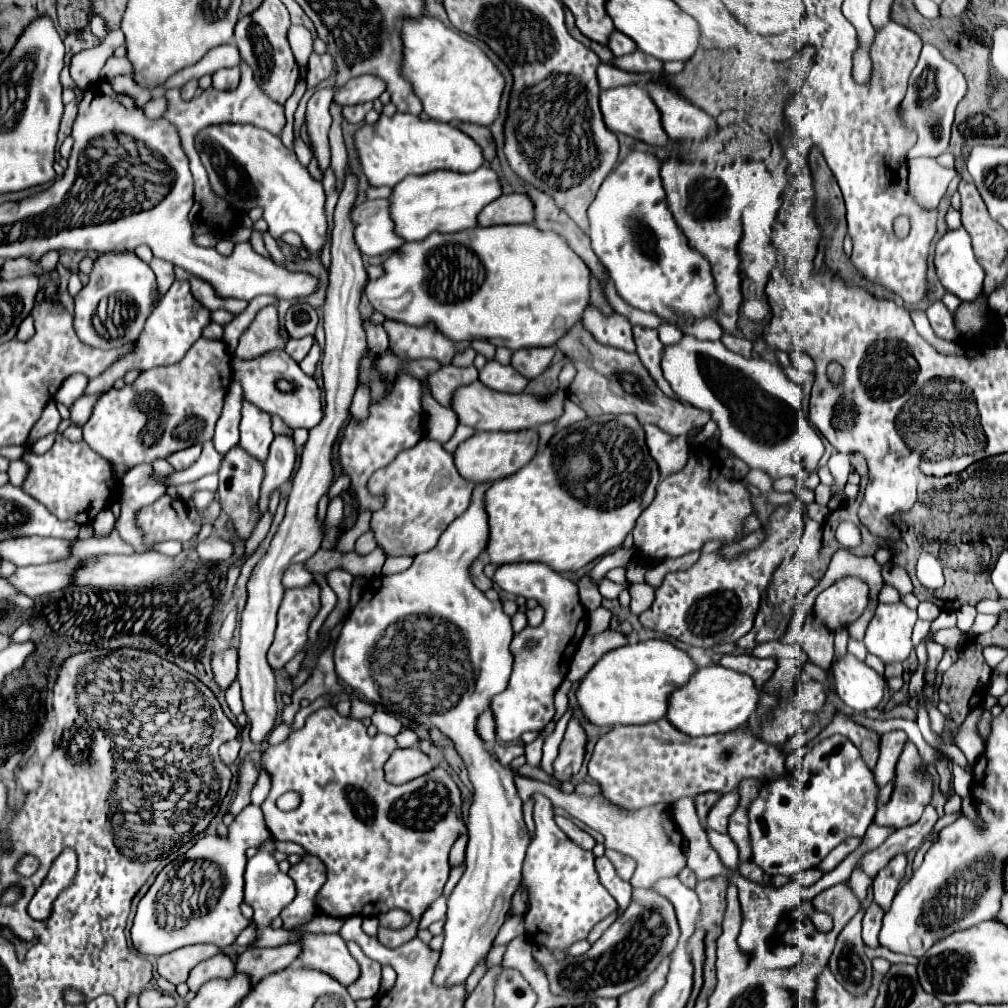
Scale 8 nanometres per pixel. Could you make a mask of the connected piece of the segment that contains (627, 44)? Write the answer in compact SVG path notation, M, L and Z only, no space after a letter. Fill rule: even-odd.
M619 30L611 32L607 46L611 48L611 52L613 52L615 56L625 56L625 54L631 54L631 52L637 50L637 44L635 44L629 36L625 36L623 32L619 32Z

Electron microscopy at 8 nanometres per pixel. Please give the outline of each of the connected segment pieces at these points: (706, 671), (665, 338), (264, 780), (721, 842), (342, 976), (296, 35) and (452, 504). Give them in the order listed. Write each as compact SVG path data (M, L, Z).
M705 666L697 668L691 674L691 680L683 688L671 692L669 708L665 720L669 720L677 730L687 736L709 736L733 732L739 724L747 722L759 702L759 690L747 674L723 668L723 666Z
M661 326L657 332L659 332L659 338L661 338L661 342L663 342L665 346L677 344L677 342L683 338L683 334L681 334L675 326Z
M261 767L258 781L255 782L255 786L251 788L251 802L253 802L253 804L261 804L261 802L267 798L270 789L271 776L269 776L269 773Z
M710 828L707 831L707 836L710 840L710 844L716 850L719 858L731 870L737 870L737 864L739 864L739 850L735 848L735 843L728 834L721 834Z
M305 934L299 964L333 976L339 984L349 986L359 978L359 964L349 954L339 934Z
M293 24L289 28L289 34L287 34L287 40L289 40L289 46L293 50L293 56L301 68L301 72L305 72L307 68L307 58L309 54L313 52L313 38L311 38L311 32L301 26L301 24Z
M425 438L415 448L403 450L387 468L377 470L371 486L387 496L385 508L371 518L371 532L387 556L417 556L435 548L443 530L467 510L475 488L471 480L459 476L451 454L439 442Z

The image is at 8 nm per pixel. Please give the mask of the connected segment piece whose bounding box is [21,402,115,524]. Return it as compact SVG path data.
M49 402L43 408L41 418L37 420L35 428L31 428L31 436L27 438L25 454L21 460L29 466L27 478L21 484L23 492L27 492L31 498L39 500L45 508L49 508L51 514L55 514L59 520L75 520L77 524L91 522L95 516L93 510L99 514L103 508L107 508L115 498L115 482L111 480L111 462L103 460L97 452L93 452L85 442L69 442L63 434L57 434L55 444L45 454L33 454L31 446L39 438L57 432L57 424L61 422L61 416L55 408L55 402Z

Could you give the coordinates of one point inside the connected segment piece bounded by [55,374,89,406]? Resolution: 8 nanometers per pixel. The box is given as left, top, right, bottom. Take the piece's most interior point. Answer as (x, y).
(74, 386)

